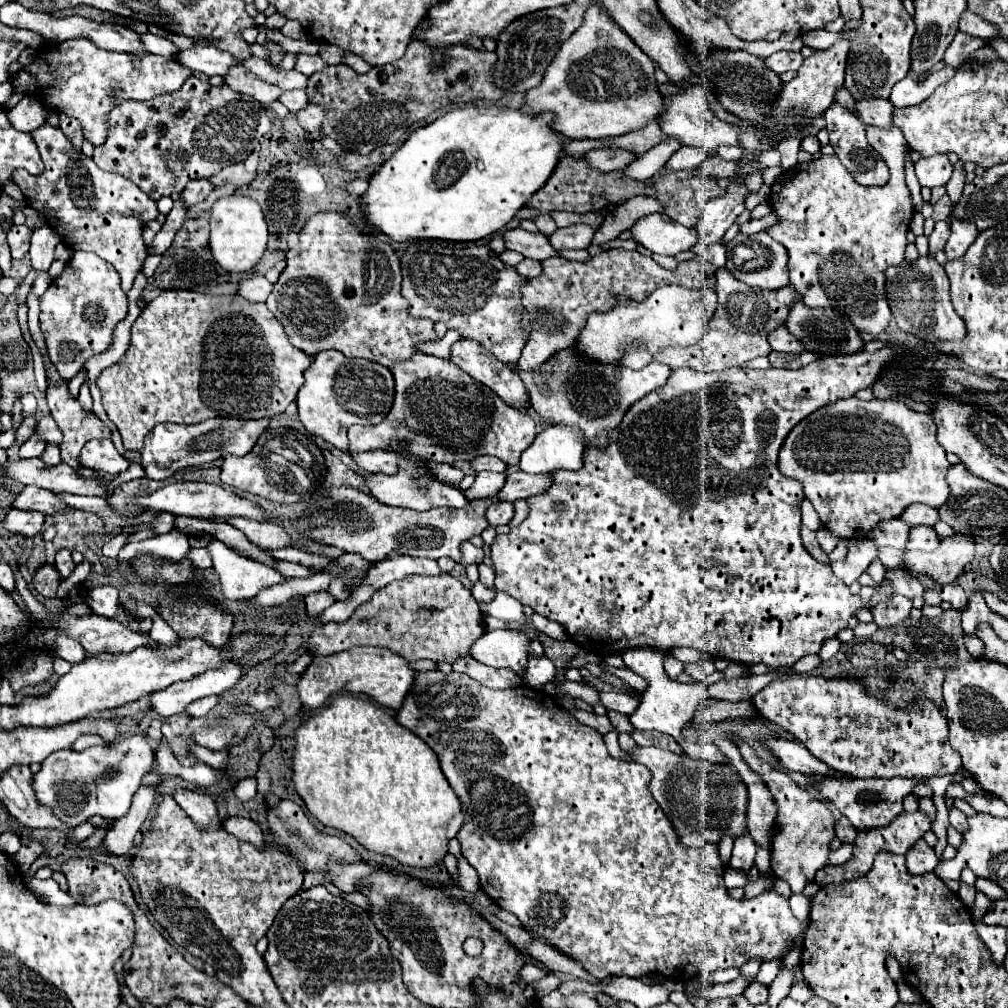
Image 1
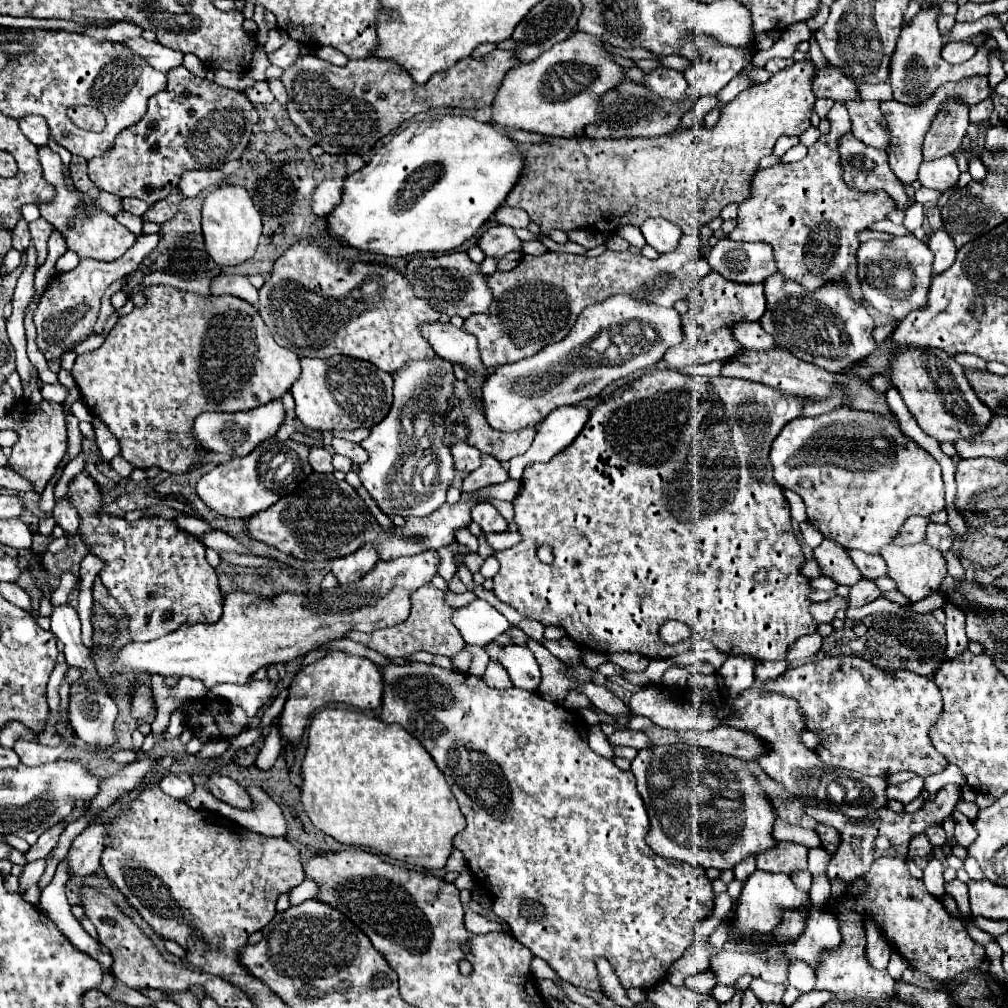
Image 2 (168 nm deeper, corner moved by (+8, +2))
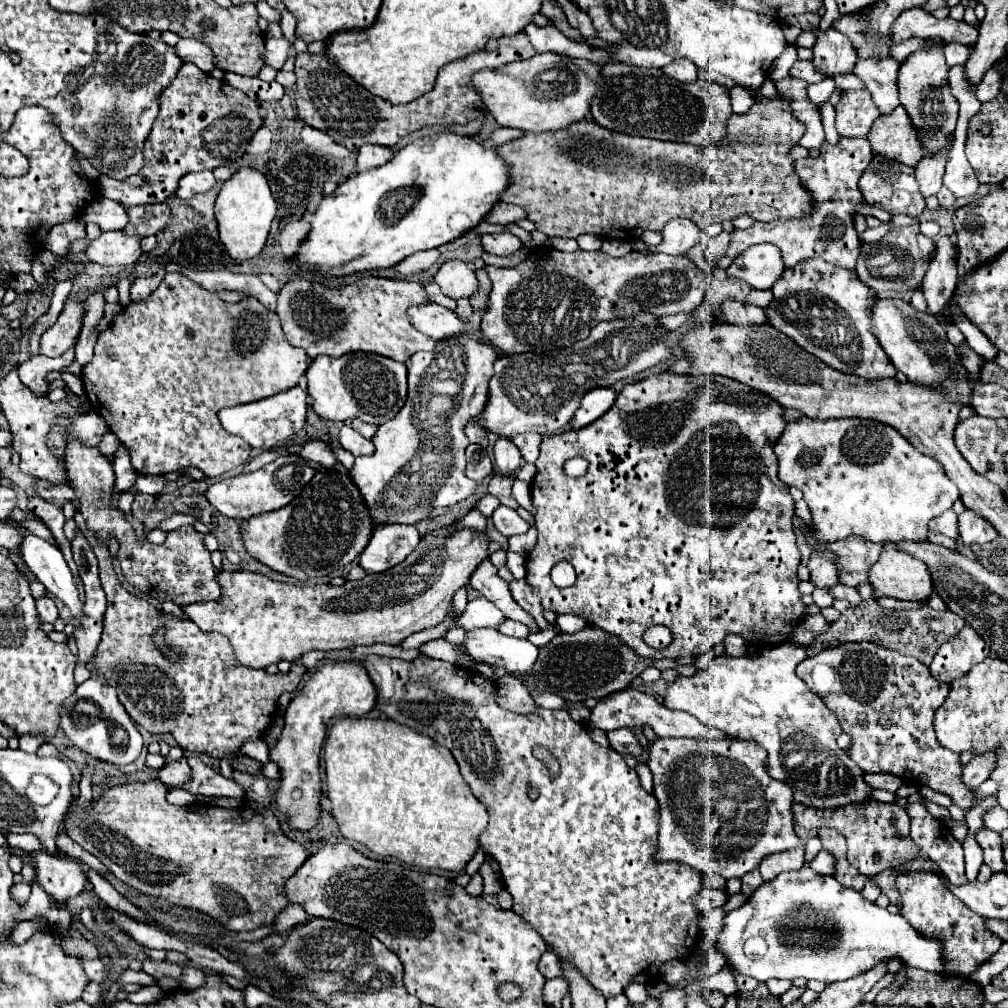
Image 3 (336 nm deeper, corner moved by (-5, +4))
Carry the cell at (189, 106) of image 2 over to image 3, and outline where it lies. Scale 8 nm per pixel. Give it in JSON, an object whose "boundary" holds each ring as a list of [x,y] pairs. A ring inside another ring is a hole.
{"boundary":[[[190,62],[182,64],[170,86],[162,90],[158,102],[160,112],[144,146],[144,168],[124,182],[100,176],[98,188],[102,196],[124,206],[164,202],[176,194],[178,180],[184,174],[214,170],[244,156],[250,138],[262,126],[260,108],[252,98]]]}

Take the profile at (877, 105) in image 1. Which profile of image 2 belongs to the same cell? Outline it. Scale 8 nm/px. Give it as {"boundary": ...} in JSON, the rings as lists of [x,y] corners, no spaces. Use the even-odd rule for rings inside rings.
{"boundary":[[[829,66],[827,70],[817,70],[817,76],[813,80],[813,92],[817,98],[829,98],[841,104],[861,100],[855,82],[833,66]]]}

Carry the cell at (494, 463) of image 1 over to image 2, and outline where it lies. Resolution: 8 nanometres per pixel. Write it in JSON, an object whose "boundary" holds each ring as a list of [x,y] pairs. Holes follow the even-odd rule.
{"boundary":[[[455,444],[451,454],[455,460],[455,468],[461,472],[473,472],[481,466],[481,452],[469,444]]]}

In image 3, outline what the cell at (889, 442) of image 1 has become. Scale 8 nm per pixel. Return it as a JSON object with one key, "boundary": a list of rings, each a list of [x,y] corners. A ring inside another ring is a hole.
{"boundary":[[[800,418],[788,422],[774,446],[774,454],[778,458],[778,478],[784,484],[802,490],[820,542],[836,542],[850,534],[864,536],[870,542],[924,540],[928,534],[928,520],[950,510],[960,498],[958,488],[946,478],[942,466],[934,458],[920,454],[894,428],[874,420]]]}

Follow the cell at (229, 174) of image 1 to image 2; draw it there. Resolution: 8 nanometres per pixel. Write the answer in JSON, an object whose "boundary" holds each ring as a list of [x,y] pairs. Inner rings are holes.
{"boundary":[[[193,170],[181,176],[179,190],[185,198],[191,198],[209,186],[219,186],[223,180],[227,180],[227,174],[221,170]]]}

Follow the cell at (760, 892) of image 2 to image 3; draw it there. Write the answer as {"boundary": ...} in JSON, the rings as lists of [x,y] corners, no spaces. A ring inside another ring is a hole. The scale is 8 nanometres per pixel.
{"boundary":[[[802,866],[796,872],[782,872],[772,882],[762,884],[738,910],[732,910],[724,918],[724,930],[716,936],[706,936],[702,952],[722,952],[726,966],[736,974],[752,976],[760,982],[770,978],[806,978],[826,984],[848,980],[872,970],[880,962],[900,958],[906,966],[922,968],[928,972],[944,972],[944,950],[936,938],[926,938],[914,930],[902,914],[892,914],[868,902],[860,892],[840,884],[834,876],[822,876],[810,866]]]}

